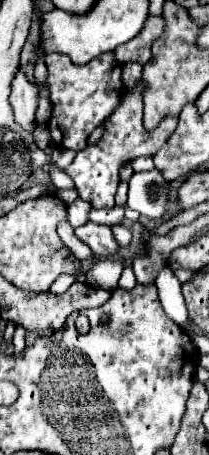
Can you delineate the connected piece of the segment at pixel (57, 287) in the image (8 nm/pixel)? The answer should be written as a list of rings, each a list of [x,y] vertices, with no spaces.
[[[63,274],[55,280],[55,282],[51,285],[49,292],[57,295],[62,294],[68,286],[71,285],[71,280],[73,279],[73,282],[79,281],[77,280],[77,277],[72,277],[69,274]]]

